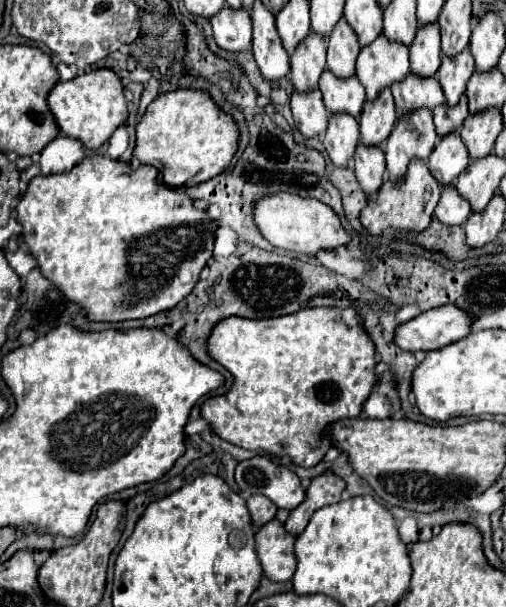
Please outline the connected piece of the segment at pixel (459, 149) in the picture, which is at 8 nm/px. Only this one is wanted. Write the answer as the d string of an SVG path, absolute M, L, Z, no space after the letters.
M457 131L439 137L437 147L429 155L429 171L441 185L455 183L459 173L467 167L467 163L469 153Z

